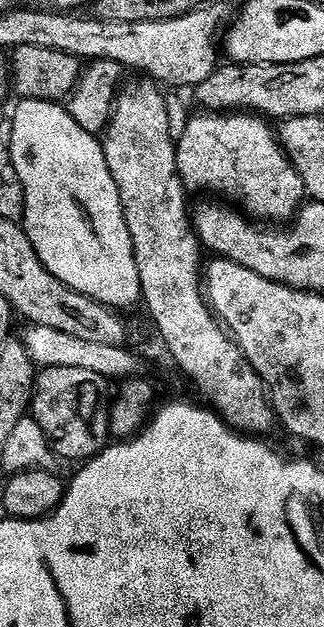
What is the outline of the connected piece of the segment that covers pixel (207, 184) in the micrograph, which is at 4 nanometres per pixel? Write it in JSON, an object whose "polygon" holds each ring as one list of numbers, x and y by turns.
{"polygon":[[206,110,201,113,203,116,194,116,186,124,186,129,183,130,182,136,177,137,176,147,178,149,178,176,182,179,183,184,191,193,194,192,219,192,219,197,229,198,231,201,237,202,240,205,241,211,247,217,253,218,258,222,290,222,293,221,297,211,302,207,307,199,306,183,304,178,300,178,300,174,292,166,289,156,287,156,281,144,278,143,278,137,273,127,269,128,267,121,261,115,251,114,245,110]]}

